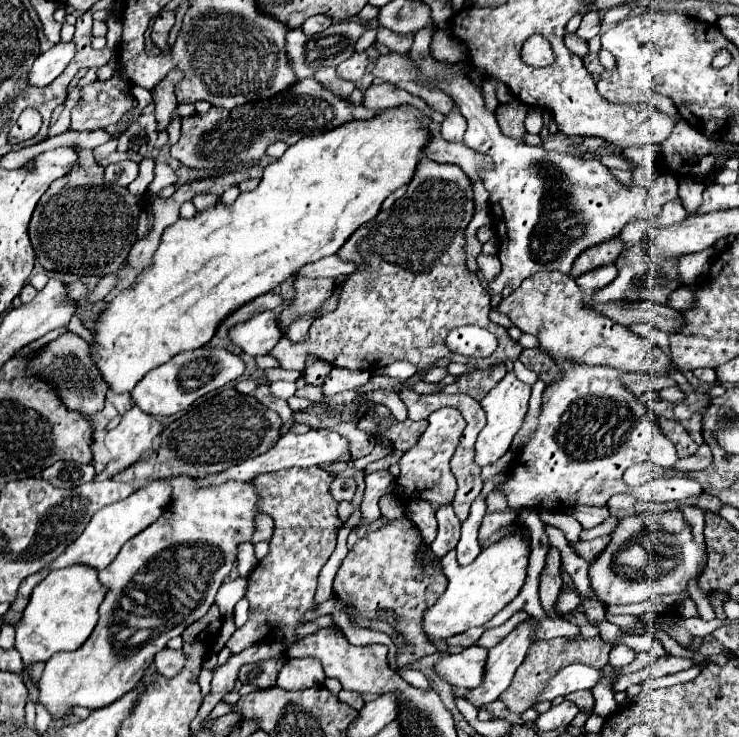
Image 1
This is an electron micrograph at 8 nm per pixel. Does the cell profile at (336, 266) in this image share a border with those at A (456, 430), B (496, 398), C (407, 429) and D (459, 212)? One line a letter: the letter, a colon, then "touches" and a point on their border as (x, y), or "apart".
A: apart
B: apart
C: apart
D: touches (348, 261)

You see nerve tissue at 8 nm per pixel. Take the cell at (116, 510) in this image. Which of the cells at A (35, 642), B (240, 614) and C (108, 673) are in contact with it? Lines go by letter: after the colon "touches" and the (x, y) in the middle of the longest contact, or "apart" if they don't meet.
A: touches (74, 564)
B: apart
C: touches (134, 536)

